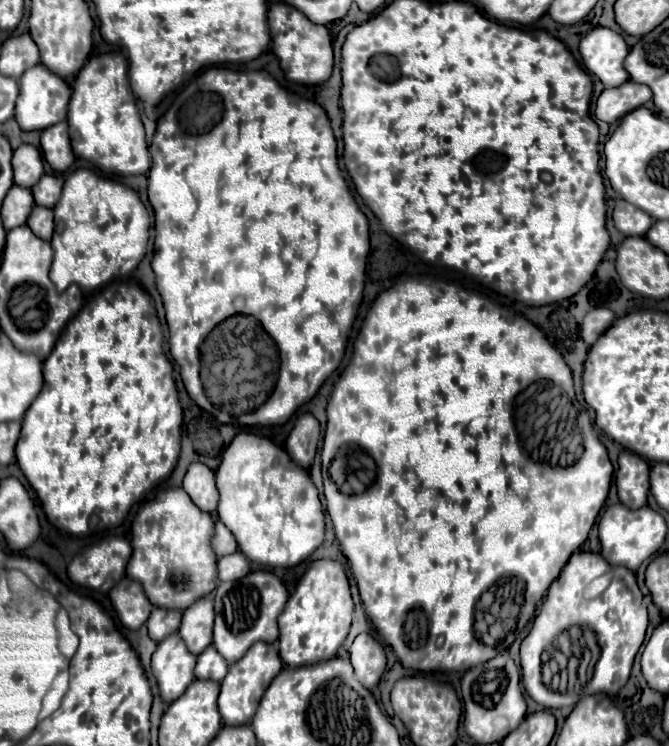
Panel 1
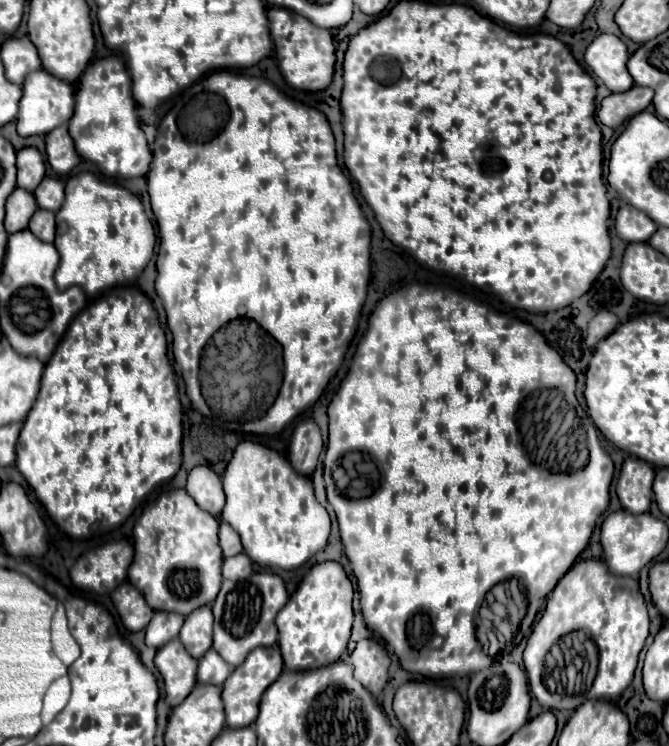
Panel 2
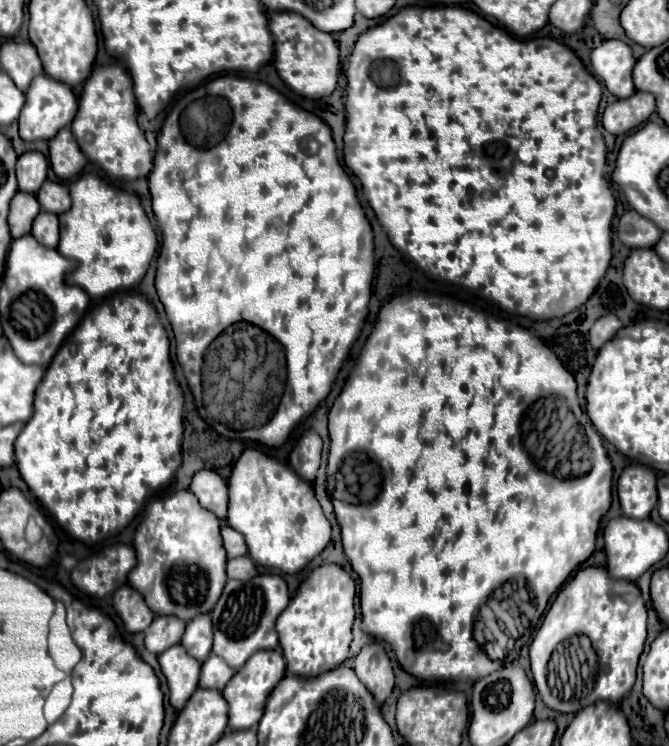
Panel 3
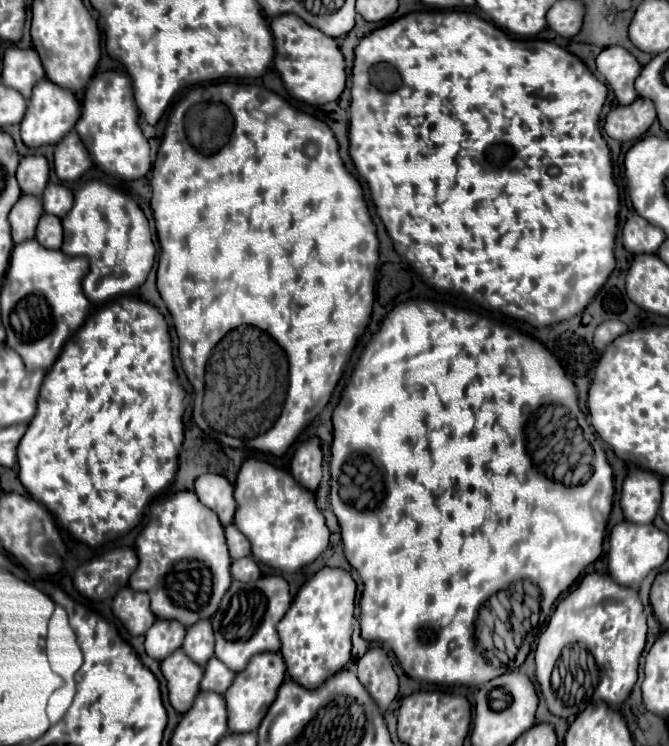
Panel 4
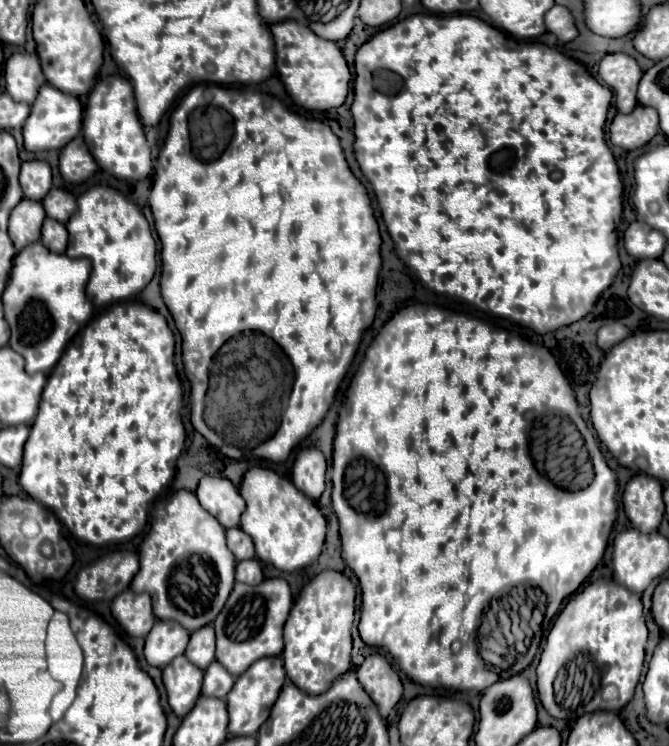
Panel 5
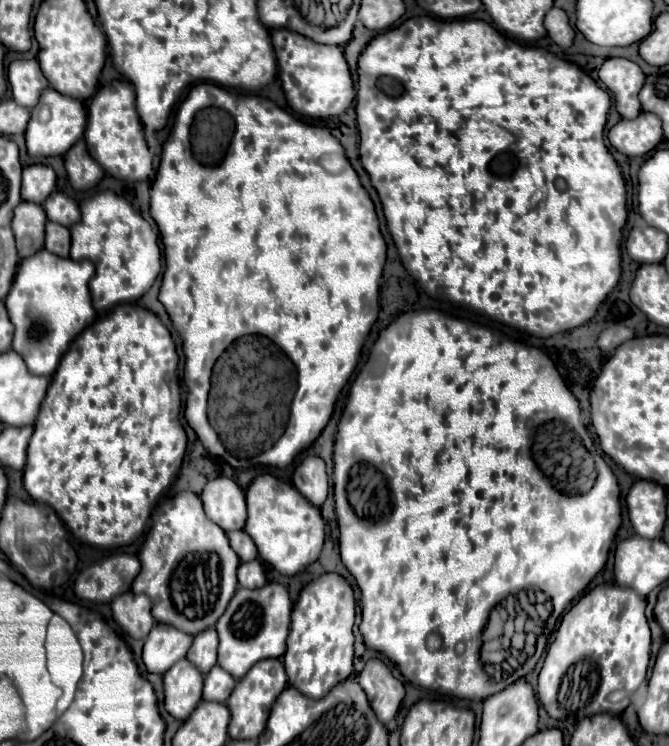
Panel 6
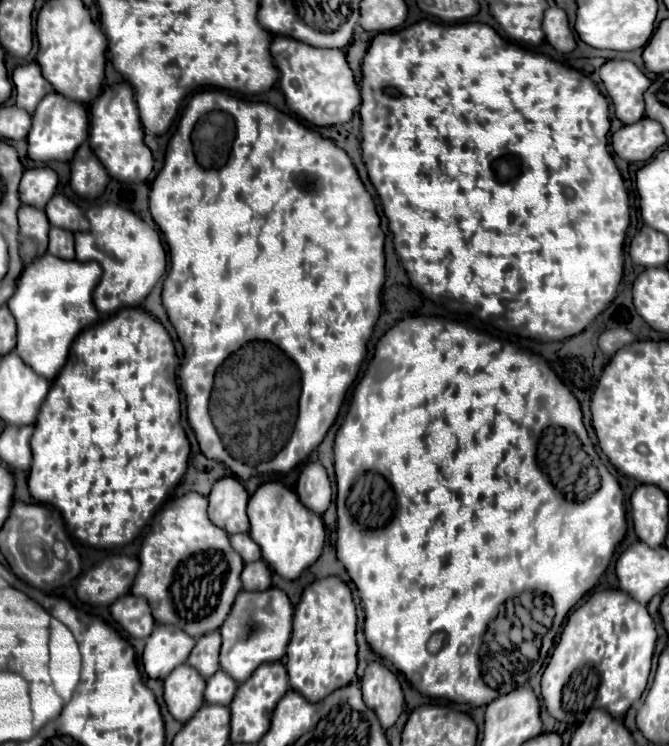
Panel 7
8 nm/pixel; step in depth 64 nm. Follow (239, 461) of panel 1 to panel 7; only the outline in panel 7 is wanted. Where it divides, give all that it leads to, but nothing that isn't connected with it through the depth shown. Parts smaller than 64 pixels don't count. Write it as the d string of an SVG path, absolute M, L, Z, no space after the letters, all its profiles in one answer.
M280 482L262 484L248 502L250 536L262 550L266 564L286 580L296 580L308 566L312 566L324 546L324 522L312 510L300 504L298 496Z

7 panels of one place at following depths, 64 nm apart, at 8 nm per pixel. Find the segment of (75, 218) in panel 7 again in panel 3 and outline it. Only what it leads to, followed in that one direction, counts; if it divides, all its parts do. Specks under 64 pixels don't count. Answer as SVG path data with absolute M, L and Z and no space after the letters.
M46 180L44 186L40 188L40 192L36 194L38 202L42 204L42 210L52 212L52 214L60 214L68 210L68 186L60 184L60 182L50 182Z

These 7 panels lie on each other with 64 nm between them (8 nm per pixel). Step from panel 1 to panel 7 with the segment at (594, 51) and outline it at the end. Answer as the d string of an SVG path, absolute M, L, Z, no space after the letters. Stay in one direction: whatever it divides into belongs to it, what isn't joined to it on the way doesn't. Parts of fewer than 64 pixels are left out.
M608 60L600 68L600 78L622 124L634 124L644 118L644 92L650 80L638 66L628 60Z

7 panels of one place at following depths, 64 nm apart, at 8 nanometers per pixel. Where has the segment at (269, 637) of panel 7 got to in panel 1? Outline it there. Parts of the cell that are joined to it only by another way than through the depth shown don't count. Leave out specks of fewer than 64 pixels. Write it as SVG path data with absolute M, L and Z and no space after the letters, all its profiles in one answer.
M252 572L236 582L220 582L214 596L214 646L228 664L234 664L256 642L274 642L278 638L276 618L284 610L288 592L278 576L272 572Z

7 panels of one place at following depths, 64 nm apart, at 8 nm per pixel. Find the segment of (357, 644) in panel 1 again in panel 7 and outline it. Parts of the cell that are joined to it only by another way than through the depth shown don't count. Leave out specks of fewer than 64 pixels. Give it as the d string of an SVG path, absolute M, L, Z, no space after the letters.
M372 662L360 680L360 688L364 702L376 712L382 728L388 730L394 726L404 710L404 694L396 676L380 662Z

